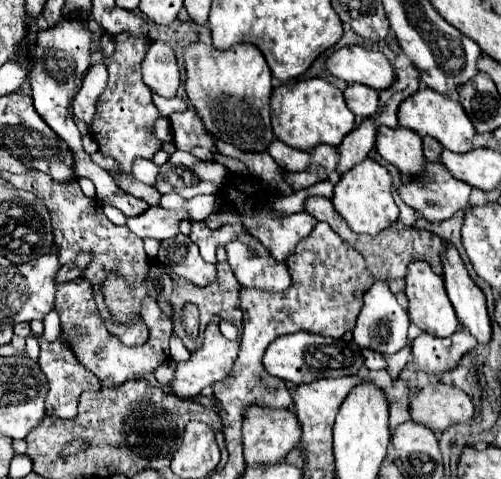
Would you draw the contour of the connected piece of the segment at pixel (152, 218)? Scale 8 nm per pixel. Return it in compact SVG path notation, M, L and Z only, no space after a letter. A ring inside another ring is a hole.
M161 206L149 208L141 216L129 218L127 228L137 234L139 238L157 238L157 240L166 240L179 234L179 222L181 220L191 220L189 212L185 208L181 210L167 210Z

